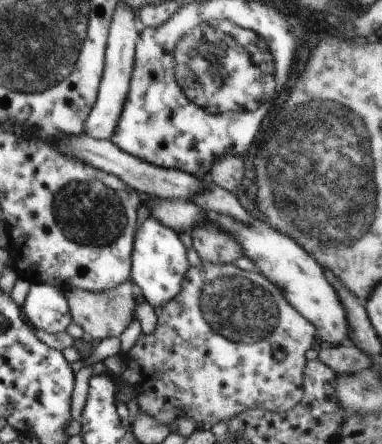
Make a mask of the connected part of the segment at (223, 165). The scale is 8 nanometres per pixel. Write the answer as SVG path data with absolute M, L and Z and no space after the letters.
M228 154L216 161L210 170L209 177L222 189L235 195L243 194L243 191L247 190L242 183L245 176L244 168L241 157Z

